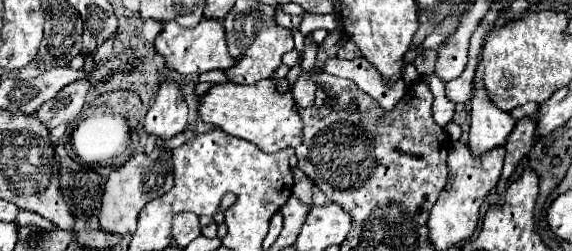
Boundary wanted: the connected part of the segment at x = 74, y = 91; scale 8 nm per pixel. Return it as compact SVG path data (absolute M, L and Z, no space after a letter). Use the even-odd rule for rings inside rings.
M81 79L81 81L75 81L67 87L63 87L55 99L43 103L35 113L33 117L39 119L43 125L47 125L47 129L53 129L61 123L71 123L83 103L85 103L85 95L87 95L87 89L89 89L89 81L87 79Z

